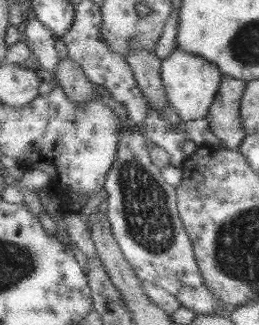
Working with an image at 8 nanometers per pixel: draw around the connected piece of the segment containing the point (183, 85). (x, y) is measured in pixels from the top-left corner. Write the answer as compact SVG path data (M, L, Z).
M175 49L169 58L162 61L162 77L169 103L176 108L176 113L182 121L191 122L207 118L211 106L214 106L224 76L214 62L183 49Z

